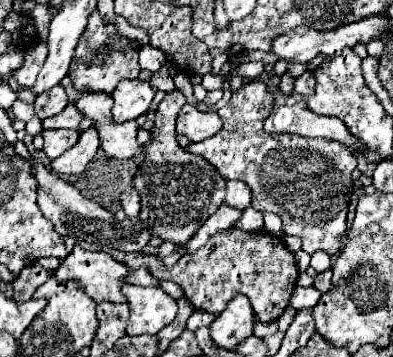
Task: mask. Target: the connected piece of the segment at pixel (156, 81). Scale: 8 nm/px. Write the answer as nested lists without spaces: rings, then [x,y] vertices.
[[[164,64],[158,72],[152,74],[150,86],[156,88],[156,90],[164,90],[164,92],[172,92],[172,90],[174,90],[174,82],[172,82],[172,76],[170,76],[166,64]]]

